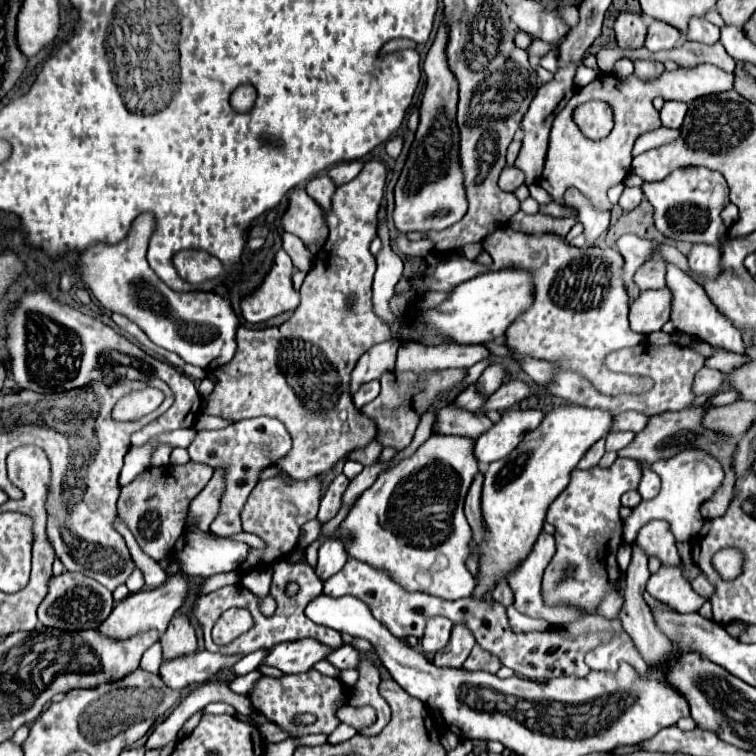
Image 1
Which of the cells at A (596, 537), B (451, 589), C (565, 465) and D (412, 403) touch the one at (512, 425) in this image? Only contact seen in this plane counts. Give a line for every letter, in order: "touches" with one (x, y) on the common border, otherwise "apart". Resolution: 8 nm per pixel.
A: apart
B: touches (473, 454)
C: touches (519, 441)
D: apart

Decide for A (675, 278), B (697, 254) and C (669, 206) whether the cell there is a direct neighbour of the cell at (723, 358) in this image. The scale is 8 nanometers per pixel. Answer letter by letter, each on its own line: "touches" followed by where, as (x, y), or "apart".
A: touches (731, 351)
B: apart
C: apart

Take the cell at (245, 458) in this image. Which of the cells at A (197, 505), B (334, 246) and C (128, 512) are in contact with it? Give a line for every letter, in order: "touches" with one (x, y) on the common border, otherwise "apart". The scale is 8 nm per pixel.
A: touches (221, 495)
B: touches (277, 420)
C: touches (202, 462)

